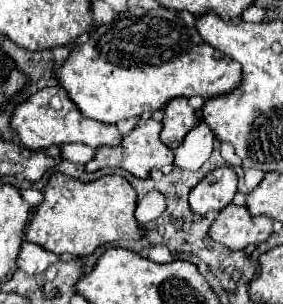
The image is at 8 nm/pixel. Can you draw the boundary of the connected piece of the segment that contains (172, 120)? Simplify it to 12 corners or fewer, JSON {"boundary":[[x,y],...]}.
{"boundary":[[187,98],[163,108],[161,140],[175,148],[199,118]]}

